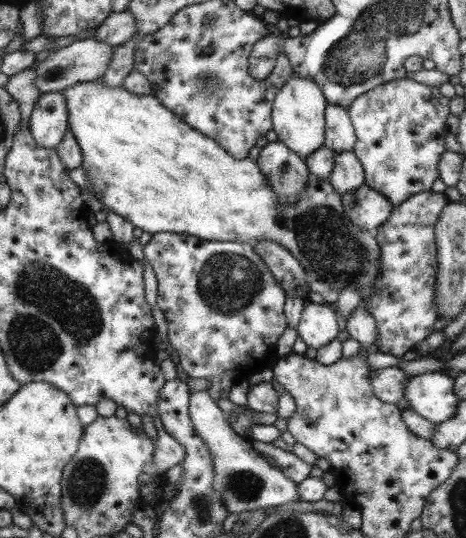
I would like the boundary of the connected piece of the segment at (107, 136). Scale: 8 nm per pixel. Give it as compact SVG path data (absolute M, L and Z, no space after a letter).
M100 80L78 82L64 88L60 92L61 95L63 95L65 103L68 129L70 129L72 138L76 140L80 148L81 168L84 170L84 175L87 179L88 191L102 203L102 209L113 211L118 217L122 217L124 221L128 221L130 225L138 227L138 229L141 229L144 233L155 234L166 232L188 234L206 241L233 241L250 245L263 239L273 241L279 246L285 247L296 258L296 261L302 266L302 269L310 279L326 283L326 285L335 289L337 293L339 293L344 286L355 285L358 287L359 294L361 295L360 306L363 307L363 299L371 294L373 290L371 285L378 275L379 247L373 233L359 229L359 227L354 227L350 223L348 216L344 213L343 207L341 206L340 196L334 191L329 181L318 179L315 176L310 177L305 188L293 201L289 201L289 203L277 203L275 193L268 187L268 184L265 182L263 175L259 172L258 166L254 160L248 157L244 159L234 159L231 155L228 155L227 152L224 151L224 148L220 147L218 143L214 143L212 139L208 139L207 136L202 136L187 123L180 121L179 116L168 111L168 108L165 108L155 98L153 93L136 95L135 93L126 91L121 85L110 87Z

